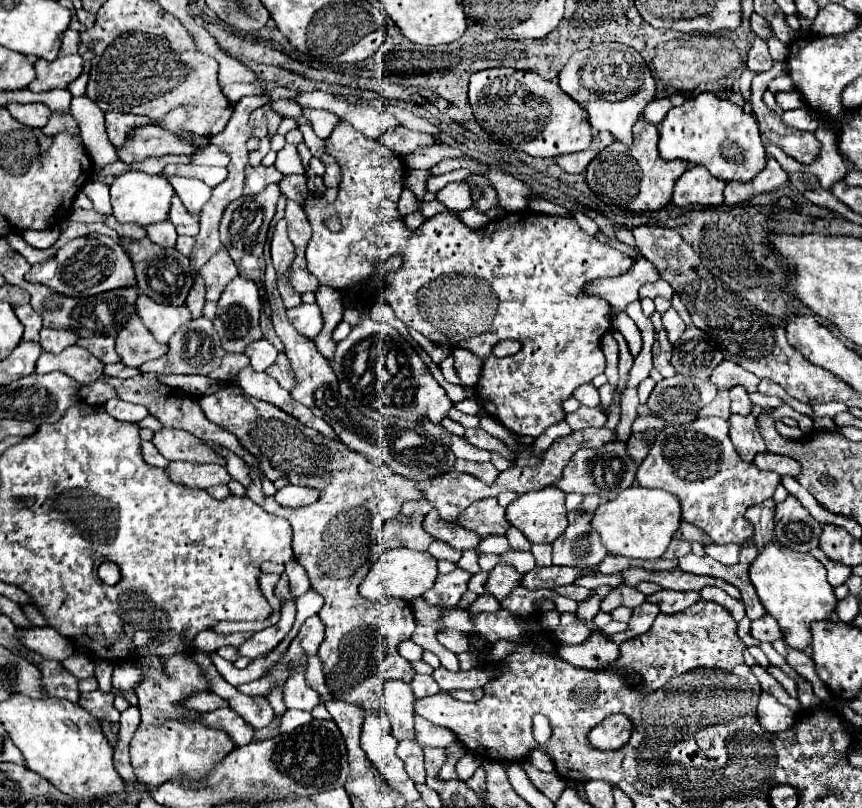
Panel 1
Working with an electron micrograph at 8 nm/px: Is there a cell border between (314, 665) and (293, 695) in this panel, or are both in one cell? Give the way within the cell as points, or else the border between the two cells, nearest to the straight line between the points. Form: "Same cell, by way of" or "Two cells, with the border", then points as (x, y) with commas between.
Two cells, with the border (307, 663), (306, 682), (320, 694), (321, 703)

